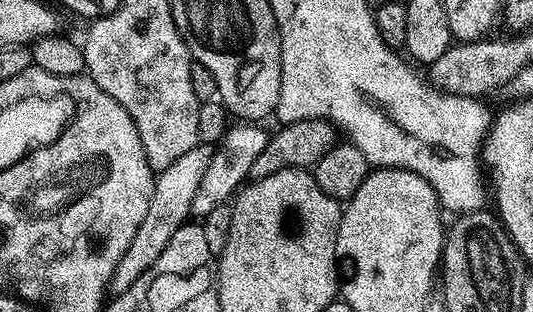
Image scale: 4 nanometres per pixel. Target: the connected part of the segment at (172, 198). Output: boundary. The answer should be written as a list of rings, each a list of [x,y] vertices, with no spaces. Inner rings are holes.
[[[198,143],[185,152],[180,159],[175,159],[171,167],[160,170],[154,176],[151,204],[147,207],[147,215],[143,215],[143,223],[139,223],[139,231],[135,231],[135,239],[131,239],[127,251],[123,251],[123,259],[119,259],[119,267],[115,267],[113,277],[109,280],[109,289],[114,294],[127,291],[143,271],[147,271],[163,255],[163,247],[171,243],[171,235],[179,231],[179,227],[190,220],[191,199],[195,199],[195,190],[199,187],[199,179],[207,171],[207,163],[213,156],[214,146]]]

